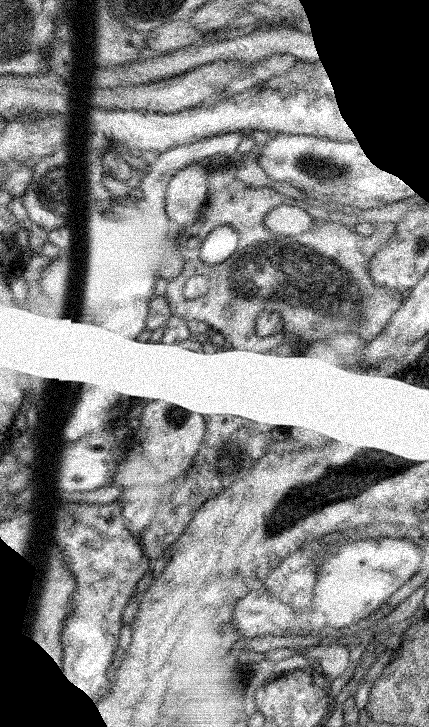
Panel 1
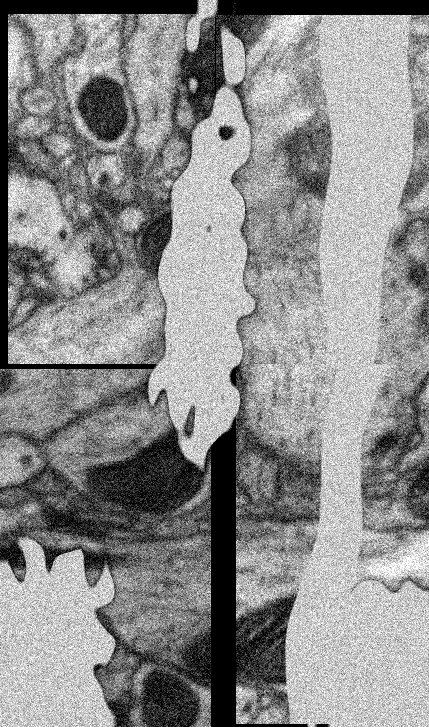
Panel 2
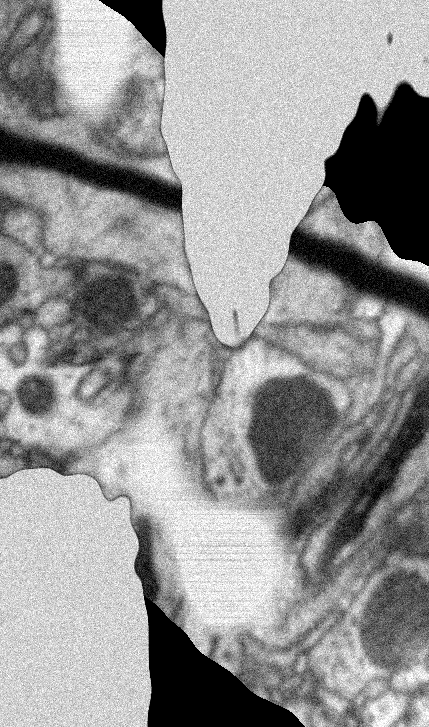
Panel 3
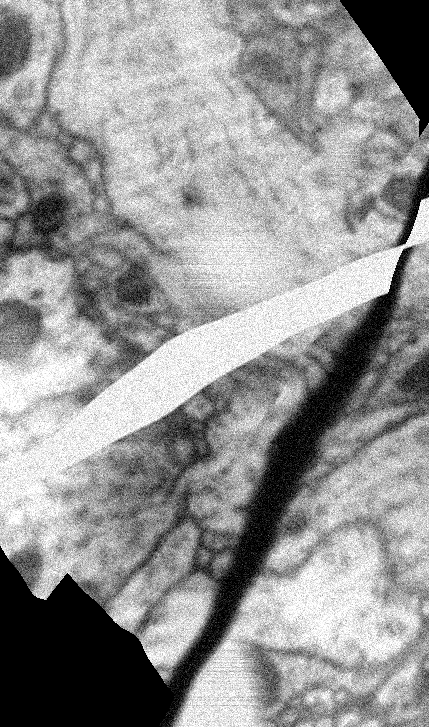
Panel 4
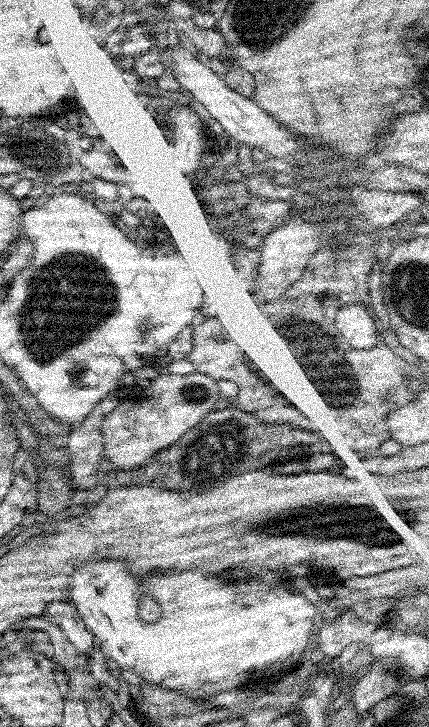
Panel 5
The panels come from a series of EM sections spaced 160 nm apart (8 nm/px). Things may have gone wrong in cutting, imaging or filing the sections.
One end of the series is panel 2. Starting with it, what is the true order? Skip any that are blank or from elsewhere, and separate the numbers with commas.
2, 3, 4, 5, 1

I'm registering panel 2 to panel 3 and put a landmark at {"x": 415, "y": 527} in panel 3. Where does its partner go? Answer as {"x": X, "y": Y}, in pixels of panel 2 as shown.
{"x": 134, "y": 609}

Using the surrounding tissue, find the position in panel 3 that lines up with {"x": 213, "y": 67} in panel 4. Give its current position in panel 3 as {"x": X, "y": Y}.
{"x": 74, "y": 131}

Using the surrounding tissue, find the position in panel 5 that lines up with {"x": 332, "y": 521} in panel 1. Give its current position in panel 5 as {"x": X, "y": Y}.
{"x": 244, "y": 560}

